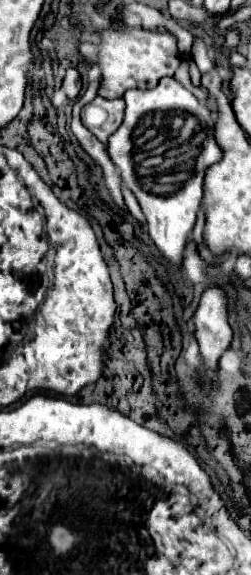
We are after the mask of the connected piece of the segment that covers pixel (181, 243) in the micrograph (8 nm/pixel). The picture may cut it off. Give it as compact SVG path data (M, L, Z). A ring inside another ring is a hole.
M163 77L157 83L157 87L149 91L127 91L123 99L127 103L125 121L109 137L107 151L111 161L119 169L123 183L131 189L131 193L137 197L141 205L141 211L149 225L149 237L153 239L165 261L179 269L183 263L185 247L191 241L197 209L201 205L205 169L211 163L219 161L221 155L221 149L213 139L213 119L209 109L203 103L199 103L197 97L189 89L185 89L175 77Z

